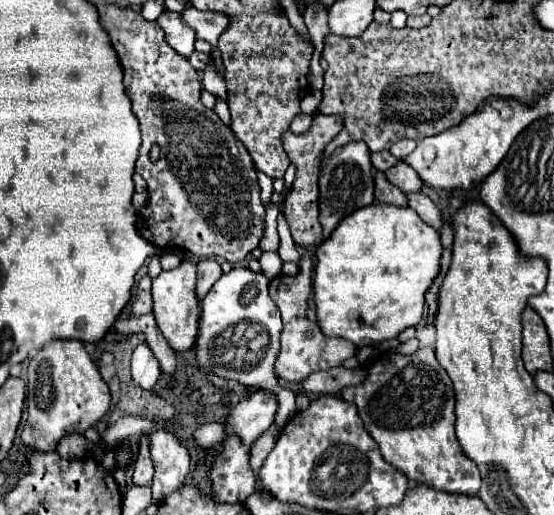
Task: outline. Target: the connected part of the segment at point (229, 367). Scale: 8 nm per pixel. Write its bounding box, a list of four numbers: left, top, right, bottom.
[197,268,295,428]

